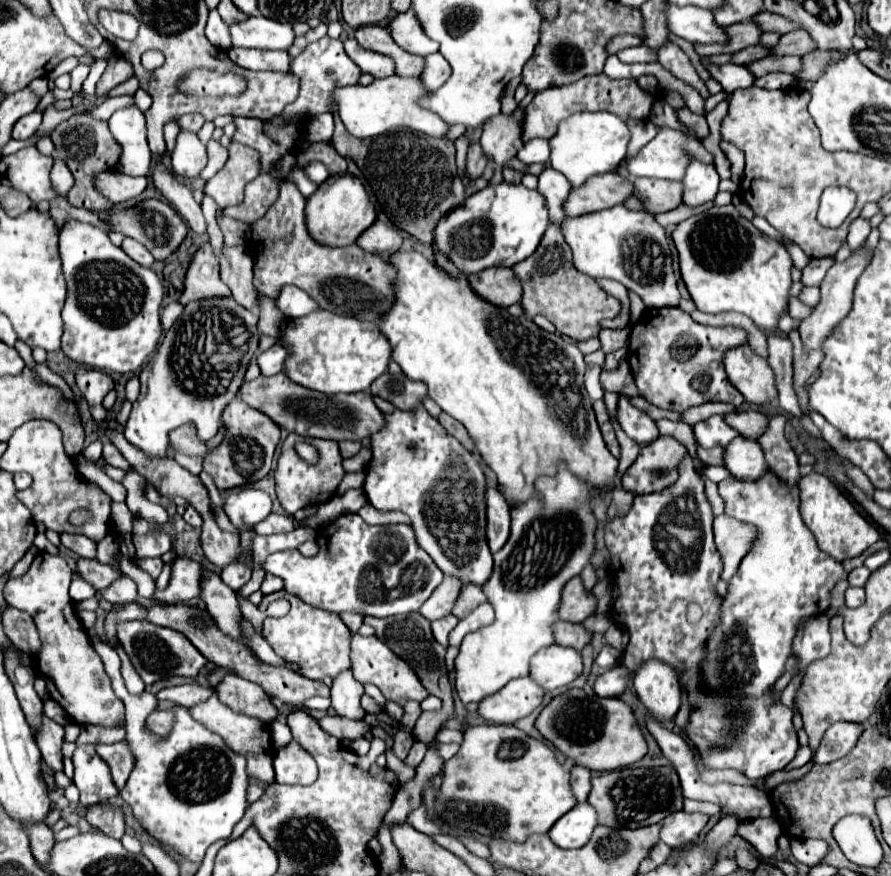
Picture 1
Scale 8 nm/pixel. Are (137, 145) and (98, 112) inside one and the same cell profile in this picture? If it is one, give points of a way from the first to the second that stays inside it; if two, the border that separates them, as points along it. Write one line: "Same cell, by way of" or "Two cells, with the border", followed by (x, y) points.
Two cells, with the border (108, 121), (109, 118), (111, 118), (111, 116), (113, 115), (113, 112), (115, 112), (115, 110), (119, 110), (127, 106), (135, 106)

